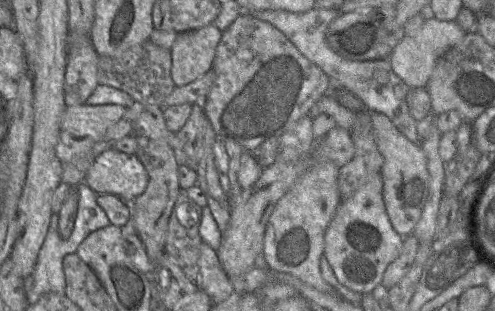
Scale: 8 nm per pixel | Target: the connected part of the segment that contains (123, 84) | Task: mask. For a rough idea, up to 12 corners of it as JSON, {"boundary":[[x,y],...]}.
{"boundary":[[149,39],[98,56],[97,80],[162,106],[175,88],[171,50]]}

